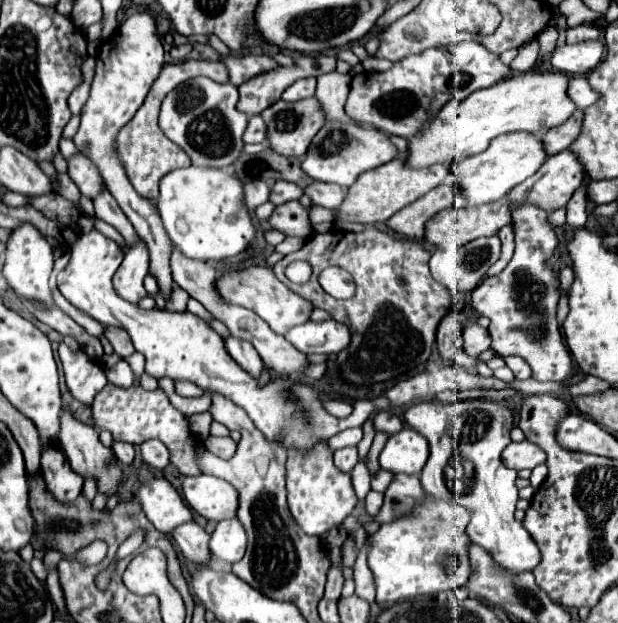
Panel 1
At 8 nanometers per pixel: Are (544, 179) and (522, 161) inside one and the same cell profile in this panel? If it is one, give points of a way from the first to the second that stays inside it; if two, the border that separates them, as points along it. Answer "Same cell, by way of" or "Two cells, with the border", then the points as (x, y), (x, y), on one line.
Two cells, with the border (507, 199), (510, 191), (516, 185), (535, 175), (540, 170), (540, 167), (544, 166), (549, 156)

